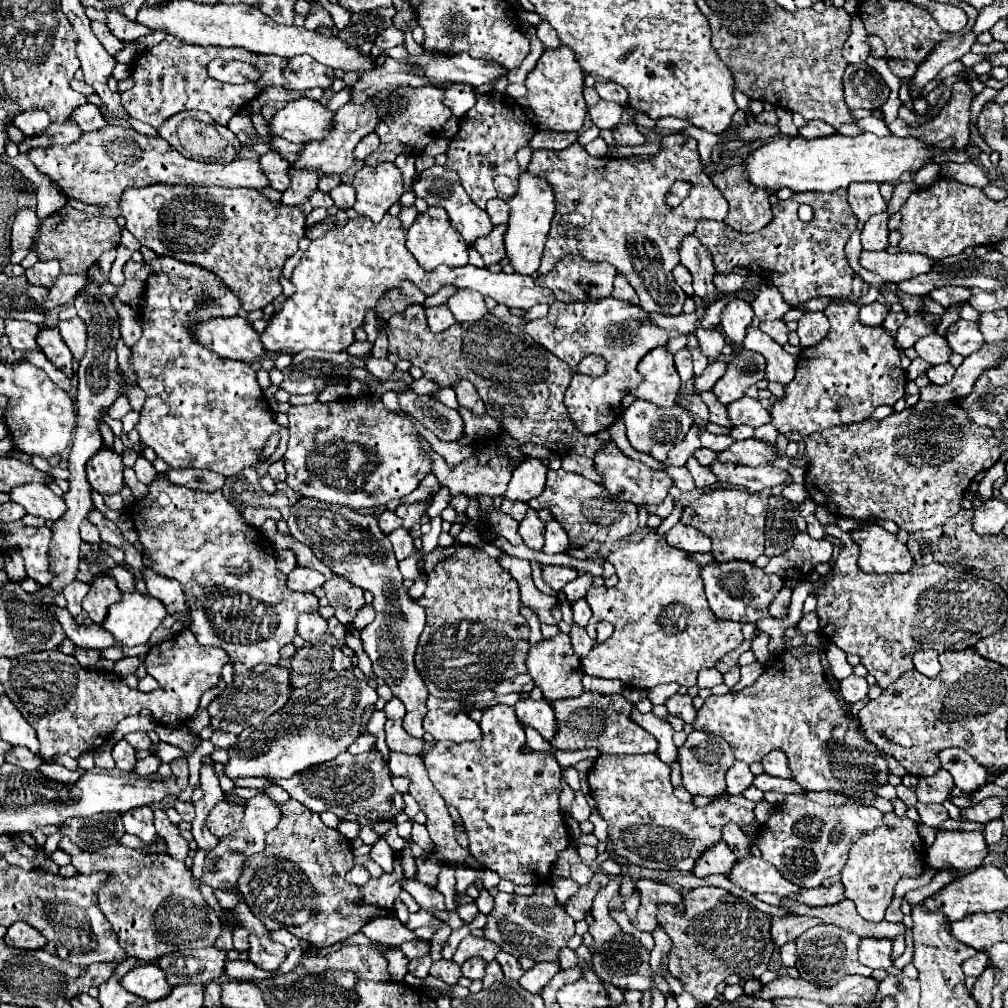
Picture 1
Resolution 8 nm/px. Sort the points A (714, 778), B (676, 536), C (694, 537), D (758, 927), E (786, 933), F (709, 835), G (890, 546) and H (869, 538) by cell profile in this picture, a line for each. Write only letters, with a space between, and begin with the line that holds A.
A
B C
D
E
F
G H

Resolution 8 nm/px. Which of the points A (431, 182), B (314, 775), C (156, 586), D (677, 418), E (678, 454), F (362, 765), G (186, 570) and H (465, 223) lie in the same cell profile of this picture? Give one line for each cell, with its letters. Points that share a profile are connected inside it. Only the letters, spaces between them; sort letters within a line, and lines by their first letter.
A H
B F
C
D
E
G

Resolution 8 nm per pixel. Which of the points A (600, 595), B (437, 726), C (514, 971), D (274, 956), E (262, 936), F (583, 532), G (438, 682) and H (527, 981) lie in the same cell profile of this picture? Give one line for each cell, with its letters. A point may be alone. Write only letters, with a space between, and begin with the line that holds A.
A
B
C
D E
F
G
H

